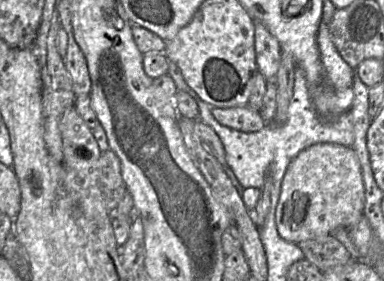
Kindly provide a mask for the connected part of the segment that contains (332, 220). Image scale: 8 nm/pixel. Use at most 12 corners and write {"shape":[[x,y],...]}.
{"shape":[[318,143],[284,174],[278,234],[299,244],[364,216],[351,146]]}

